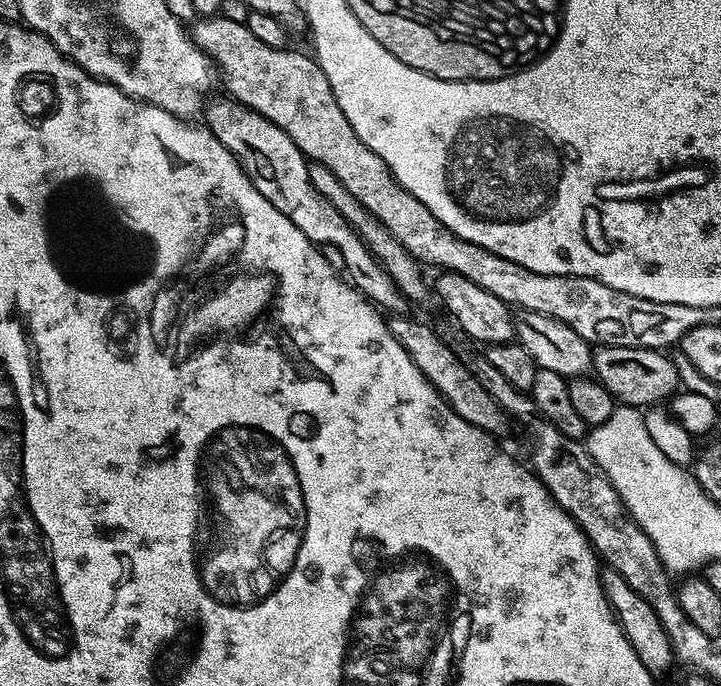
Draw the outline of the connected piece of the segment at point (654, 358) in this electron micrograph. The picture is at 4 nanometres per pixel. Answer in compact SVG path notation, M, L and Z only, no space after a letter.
M599 347L593 353L593 371L597 381L617 401L629 407L648 408L667 401L680 386L680 378L673 359L659 349Z

